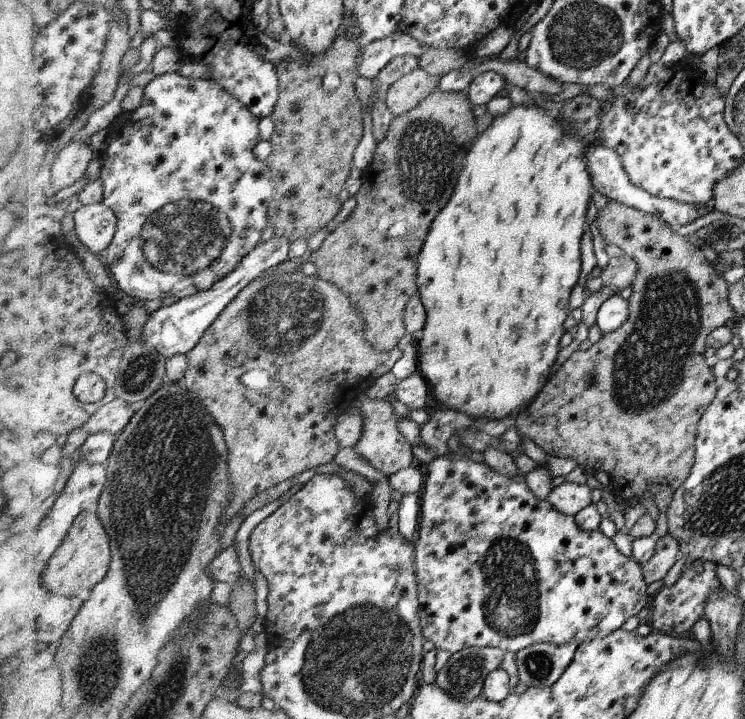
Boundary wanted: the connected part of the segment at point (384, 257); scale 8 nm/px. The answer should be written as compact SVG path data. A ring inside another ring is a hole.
M436 89L418 102L416 108L393 117L386 138L377 143L372 162L361 174L362 185L355 195L356 206L344 222L332 231L322 245L306 257L314 262L317 275L330 284L339 286L358 309L366 321L366 337L376 352L391 352L402 342L404 324L402 324L402 306L410 302L416 290L416 256L420 252L436 215L450 200L460 170L464 166L464 156L476 142L476 122L471 98L465 91L442 92ZM380 288L384 288L382 312L390 310L392 320L382 320L380 314Z

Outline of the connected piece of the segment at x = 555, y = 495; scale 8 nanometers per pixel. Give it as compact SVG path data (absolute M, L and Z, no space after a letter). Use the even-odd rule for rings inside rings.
M566 481L556 486L548 496L548 502L552 504L552 508L556 508L566 516L576 516L580 510L593 504L591 490L586 483L577 484Z

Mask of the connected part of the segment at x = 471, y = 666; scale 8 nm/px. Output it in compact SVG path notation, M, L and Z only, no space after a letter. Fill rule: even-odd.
M464 647L452 653L435 682L452 698L472 702L481 694L486 677L505 662L506 652L498 647Z

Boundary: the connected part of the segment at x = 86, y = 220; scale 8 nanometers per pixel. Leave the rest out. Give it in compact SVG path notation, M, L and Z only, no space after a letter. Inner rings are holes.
M106 203L83 205L76 213L76 233L91 252L104 258L119 231L119 216Z

